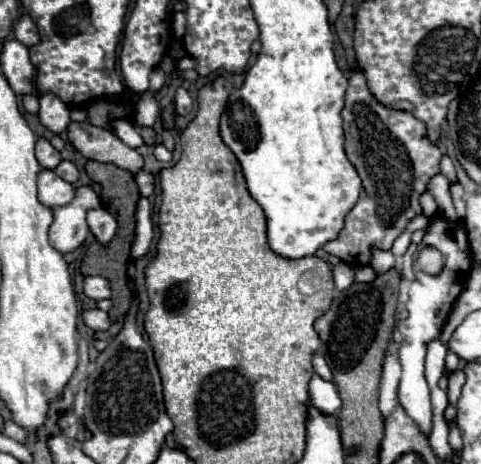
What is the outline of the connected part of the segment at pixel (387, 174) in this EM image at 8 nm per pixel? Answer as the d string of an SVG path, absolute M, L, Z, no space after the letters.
M355 68L349 76L341 116L345 130L345 154L363 180L363 192L345 216L341 234L327 242L323 250L353 268L361 268L369 262L371 246L389 250L393 240L405 230L407 222L421 214L419 196L425 192L429 178L439 172L441 150L429 140L427 126L421 120L409 112L381 106L381 102L373 98L361 68Z

